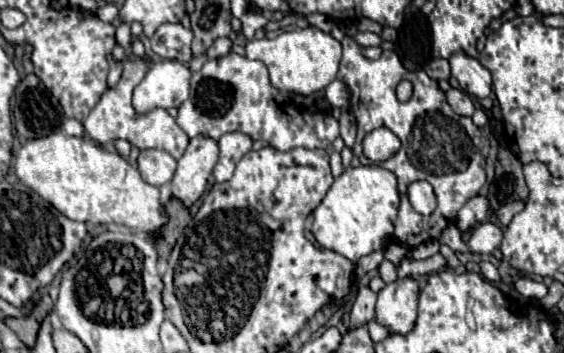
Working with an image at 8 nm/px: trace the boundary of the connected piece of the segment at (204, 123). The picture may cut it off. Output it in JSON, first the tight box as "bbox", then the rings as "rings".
{"bbox":[178,54,338,152],"rings":[[[226,54],[220,58],[210,58],[202,70],[192,74],[192,88],[190,98],[178,108],[178,126],[188,134],[188,138],[196,136],[208,136],[212,140],[220,140],[222,134],[228,132],[244,132],[252,140],[266,140],[272,148],[288,152],[292,148],[328,148],[338,138],[338,120],[330,112],[298,112],[298,108],[292,108],[288,98],[276,90],[270,84],[268,68],[258,60],[248,60],[240,54]]]}

